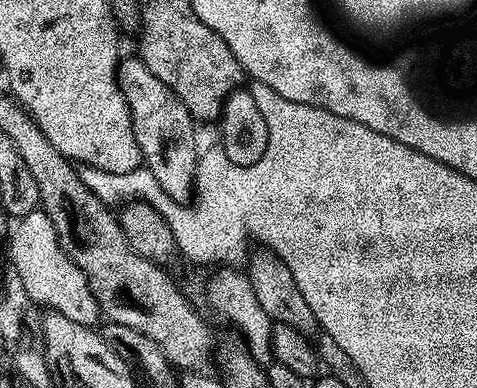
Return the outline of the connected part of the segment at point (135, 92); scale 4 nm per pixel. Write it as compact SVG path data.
M140 58L122 59L118 63L117 84L129 107L131 126L135 142L139 142L142 161L149 167L151 174L155 174L159 186L163 186L168 196L182 202L188 201L195 191L199 159L193 115L170 88L163 86L163 82L151 74Z

